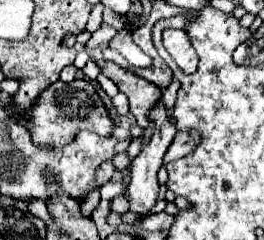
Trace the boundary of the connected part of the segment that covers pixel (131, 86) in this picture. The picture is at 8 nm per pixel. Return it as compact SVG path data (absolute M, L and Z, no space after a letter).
M104 62L102 64L102 74L106 74L110 80L116 82L120 92L124 92L130 100L130 112L136 118L136 124L141 128L146 128L150 124L150 112L158 104L162 90L154 86L152 82L142 80L140 76L130 74L128 70L116 66L114 62Z

